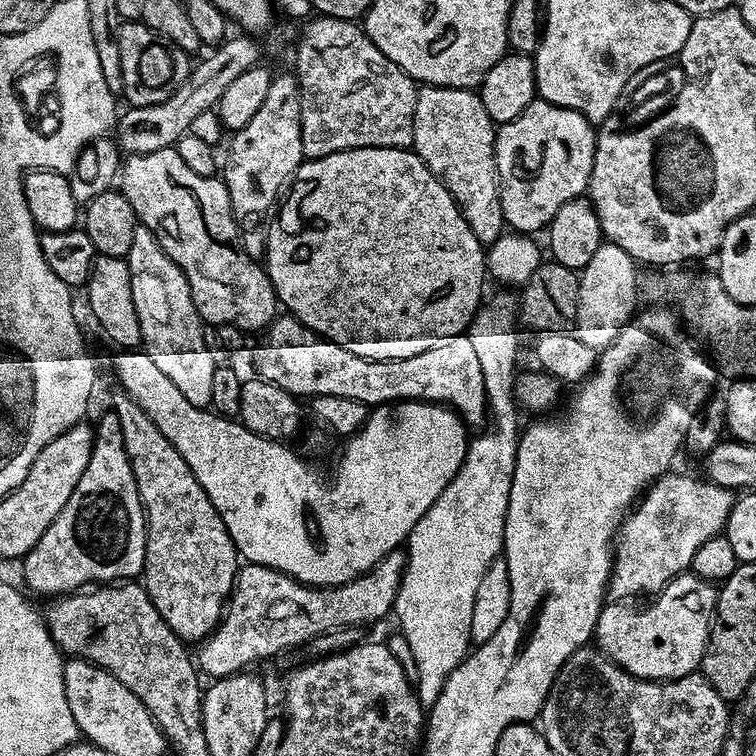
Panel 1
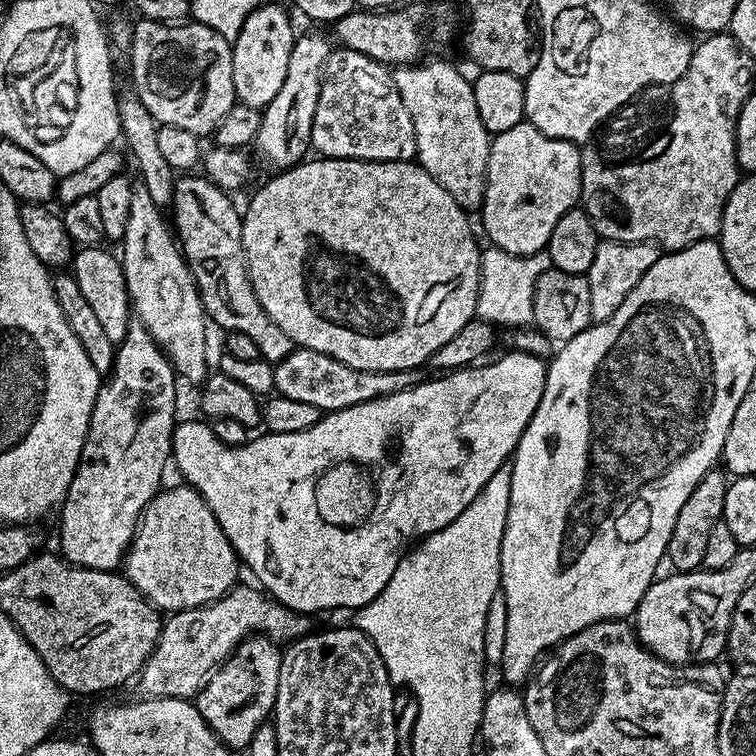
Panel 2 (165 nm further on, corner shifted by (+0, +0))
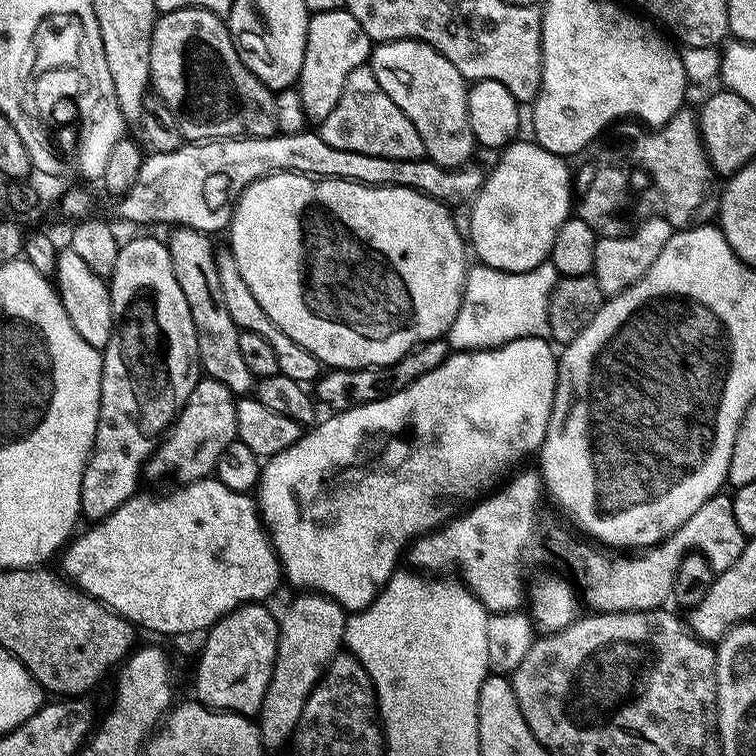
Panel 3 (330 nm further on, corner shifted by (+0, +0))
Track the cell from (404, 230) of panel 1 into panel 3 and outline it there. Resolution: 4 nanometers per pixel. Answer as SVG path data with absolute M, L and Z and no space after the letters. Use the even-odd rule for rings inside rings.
M273 172L270 176L254 181L240 196L240 201L232 212L232 222L226 229L226 237L232 243L229 244L230 250L234 254L234 262L238 262L242 282L250 290L250 294L258 298L258 306L262 306L270 319L283 332L290 334L290 338L294 338L298 346L310 350L310 354L314 354L314 358L318 358L321 365L329 369L369 368L398 362L398 358L402 358L418 345L441 339L454 322L458 306L462 306L464 283L470 267L470 252L466 247L465 237L462 232L460 237L456 220L451 214L453 213L446 204L406 186L374 186L359 184L353 180L303 176L300 172Z

